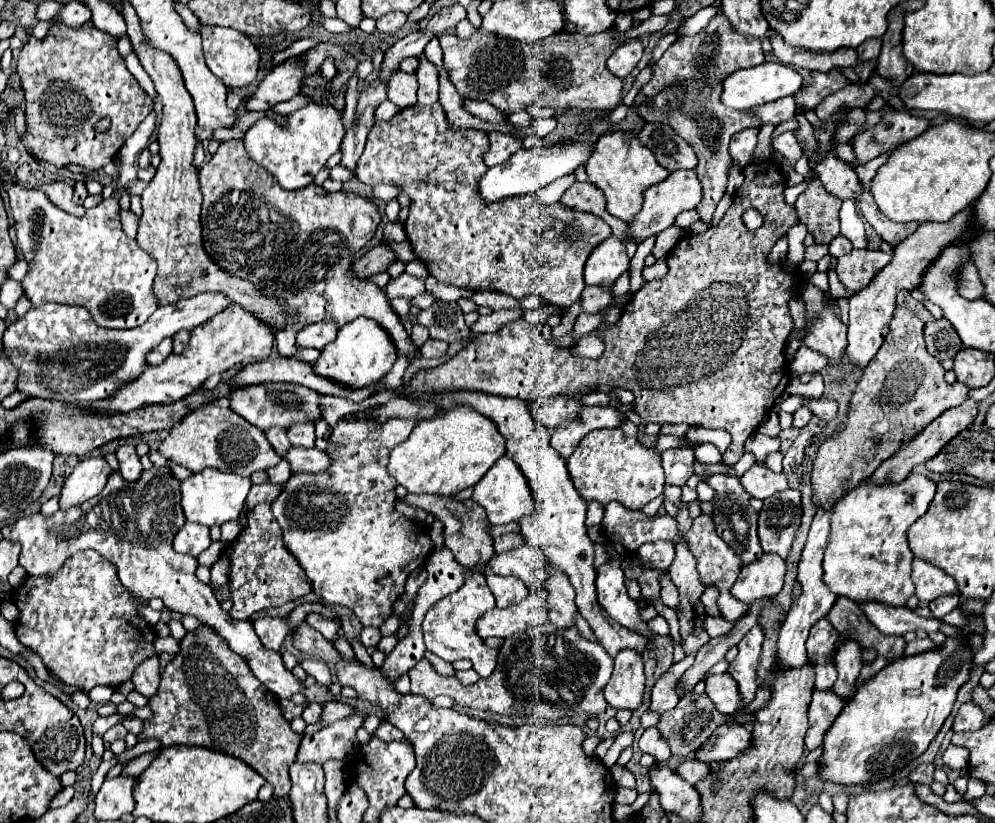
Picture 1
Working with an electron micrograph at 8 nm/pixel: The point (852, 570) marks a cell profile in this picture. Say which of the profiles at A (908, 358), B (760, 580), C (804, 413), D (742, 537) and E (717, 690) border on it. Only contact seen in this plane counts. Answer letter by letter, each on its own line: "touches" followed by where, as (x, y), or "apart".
A: touches (846, 492)
B: apart
C: apart
D: apart
E: apart

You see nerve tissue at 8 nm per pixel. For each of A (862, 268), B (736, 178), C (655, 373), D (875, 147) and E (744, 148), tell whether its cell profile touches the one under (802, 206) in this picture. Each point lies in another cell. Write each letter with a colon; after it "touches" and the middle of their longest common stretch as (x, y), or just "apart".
A: apart
B: apart
C: touches (797, 213)
D: apart
E: apart

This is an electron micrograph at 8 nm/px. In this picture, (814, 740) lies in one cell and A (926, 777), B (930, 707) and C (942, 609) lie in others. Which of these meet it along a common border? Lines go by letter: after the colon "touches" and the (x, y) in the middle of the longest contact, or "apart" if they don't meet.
A: apart
B: touches (833, 722)
C: apart

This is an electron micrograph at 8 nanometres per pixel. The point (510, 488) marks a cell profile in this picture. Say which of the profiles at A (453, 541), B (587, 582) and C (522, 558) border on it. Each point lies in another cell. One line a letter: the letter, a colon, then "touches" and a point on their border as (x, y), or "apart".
A: touches (483, 507)
B: touches (527, 483)
C: apart

